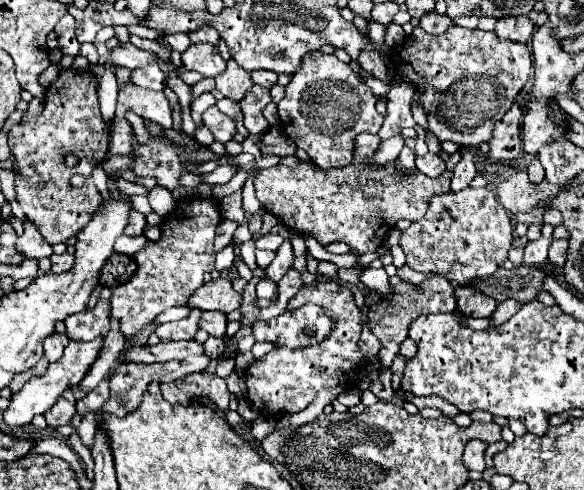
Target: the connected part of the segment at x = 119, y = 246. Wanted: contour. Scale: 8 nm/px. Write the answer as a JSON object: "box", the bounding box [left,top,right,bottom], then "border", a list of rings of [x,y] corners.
{"box":[115,236,149,256],"border":[[[121,236],[115,240],[115,252],[119,254],[127,254],[127,256],[133,256],[133,252],[141,250],[143,244],[147,244],[149,240],[145,236]]]}

